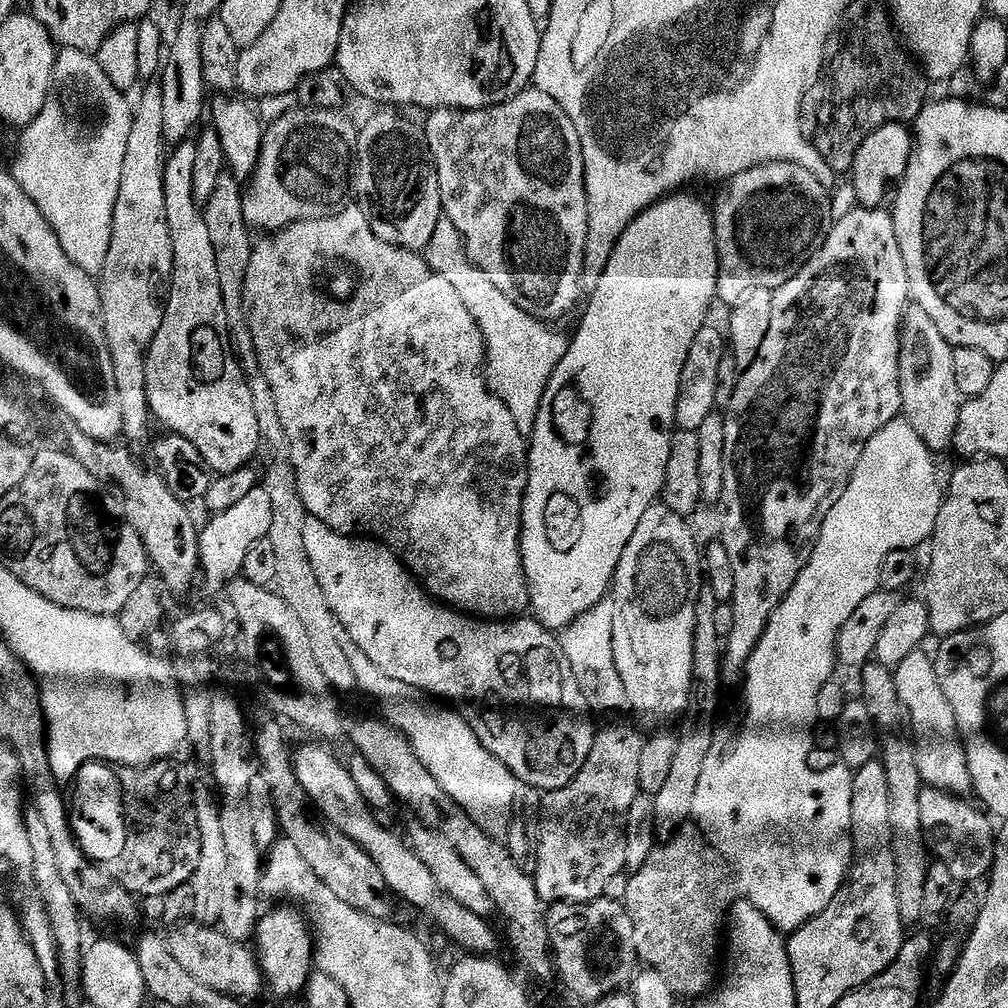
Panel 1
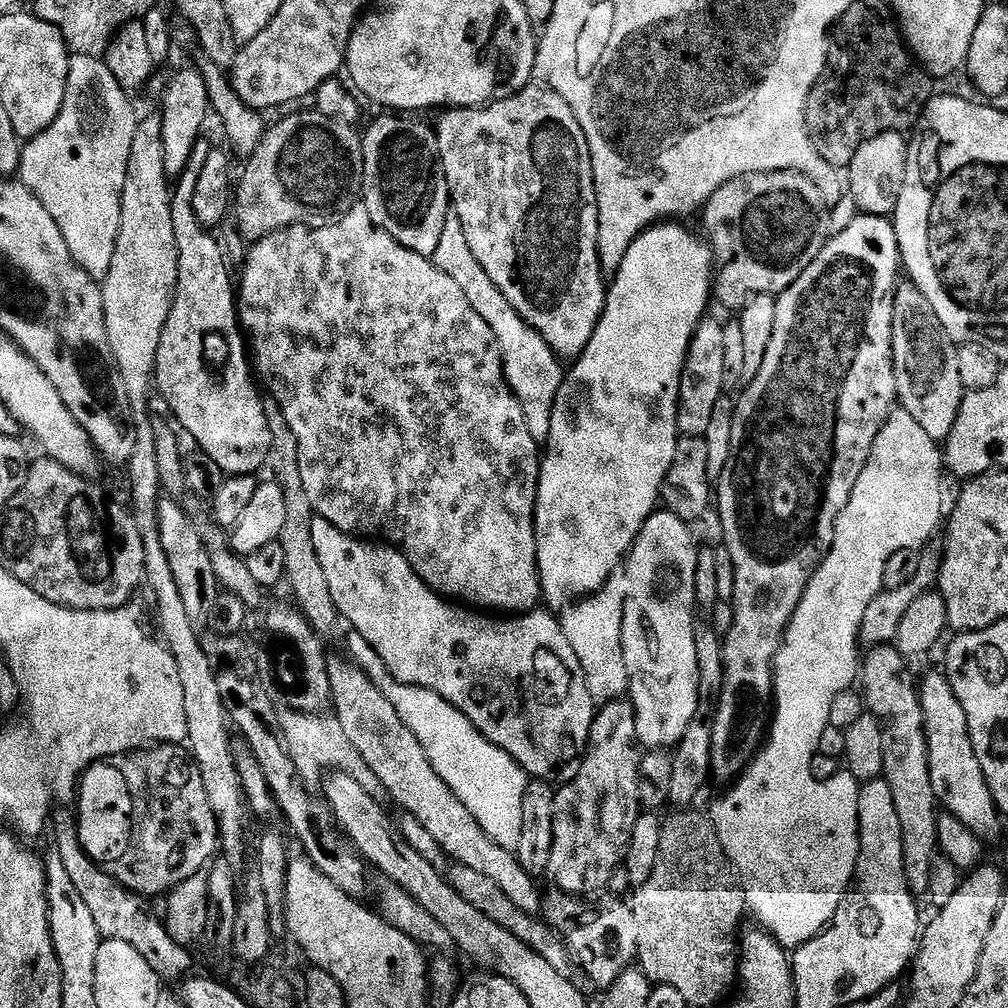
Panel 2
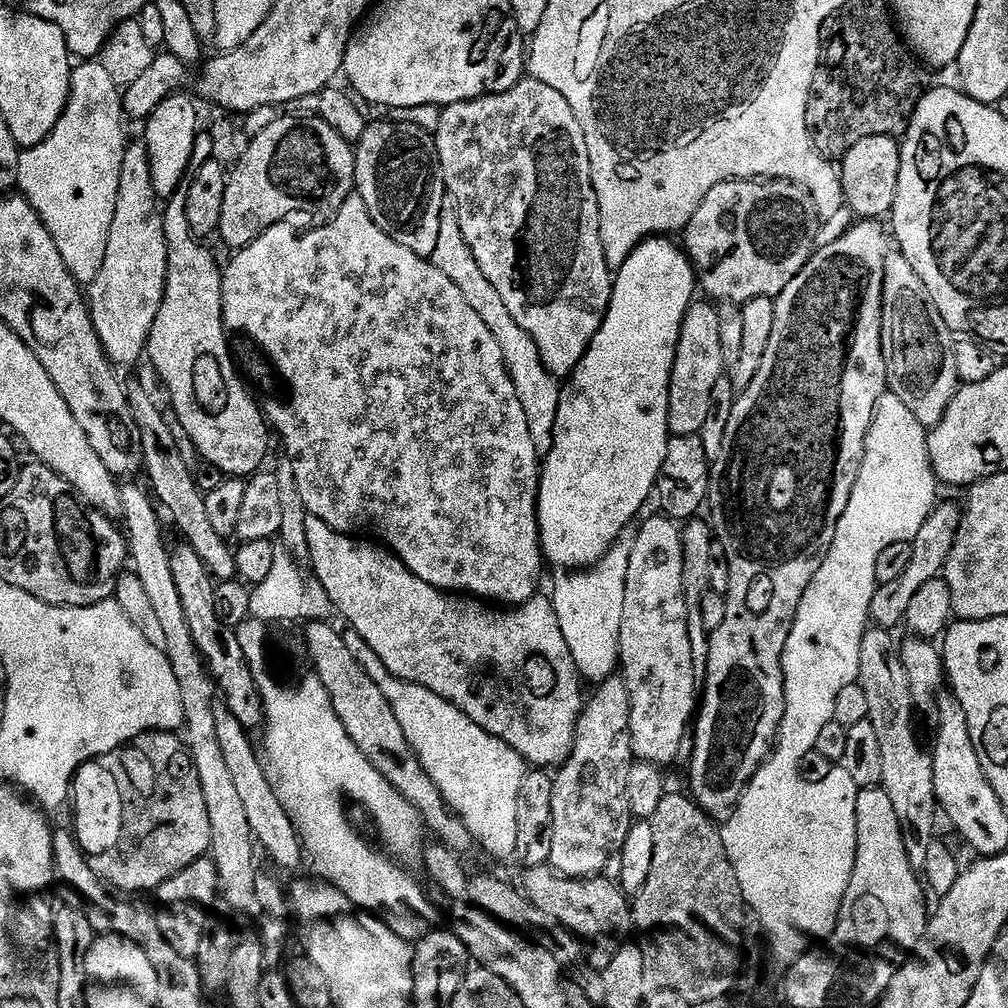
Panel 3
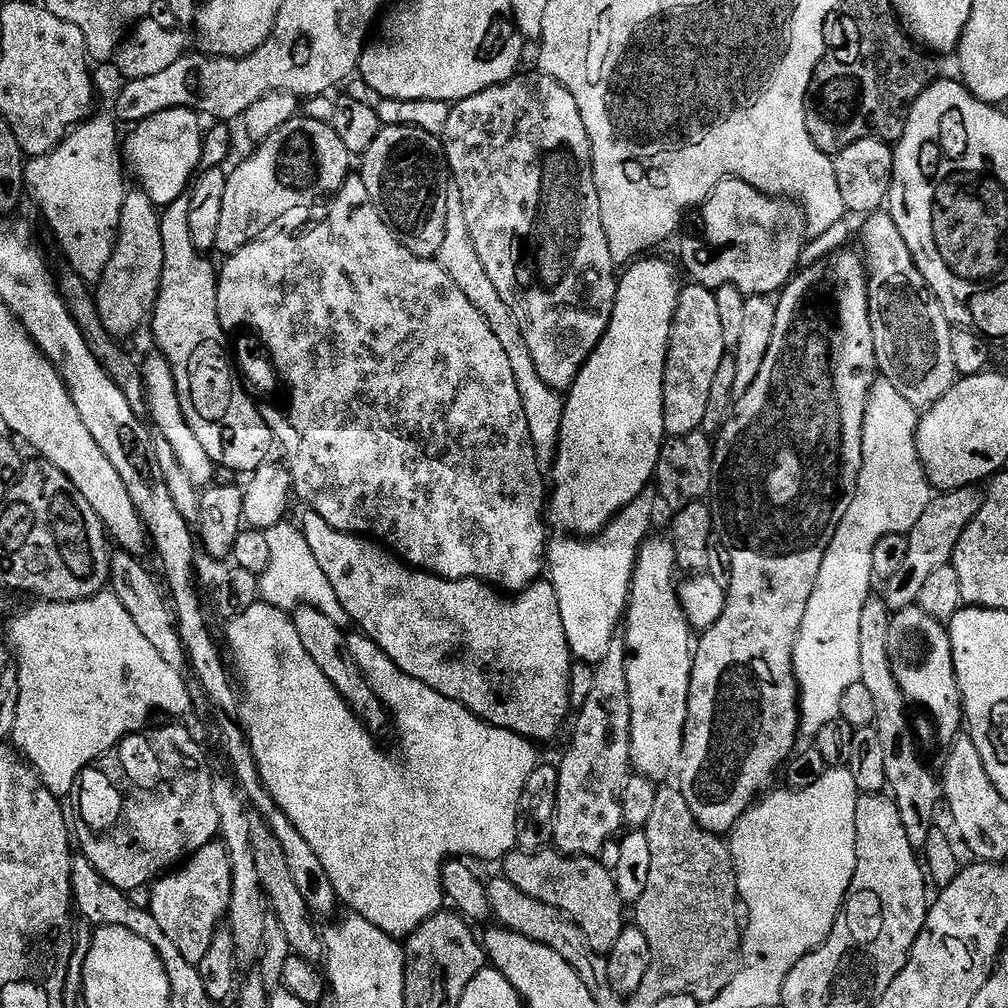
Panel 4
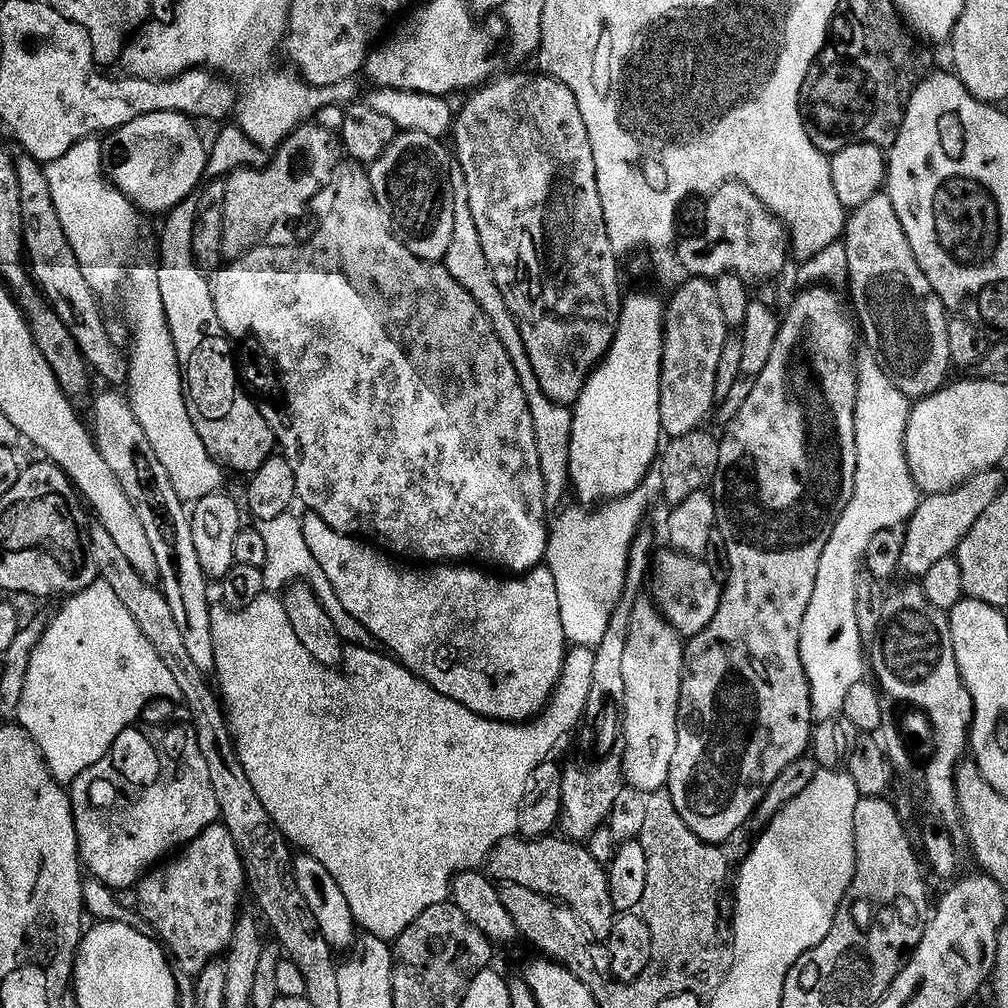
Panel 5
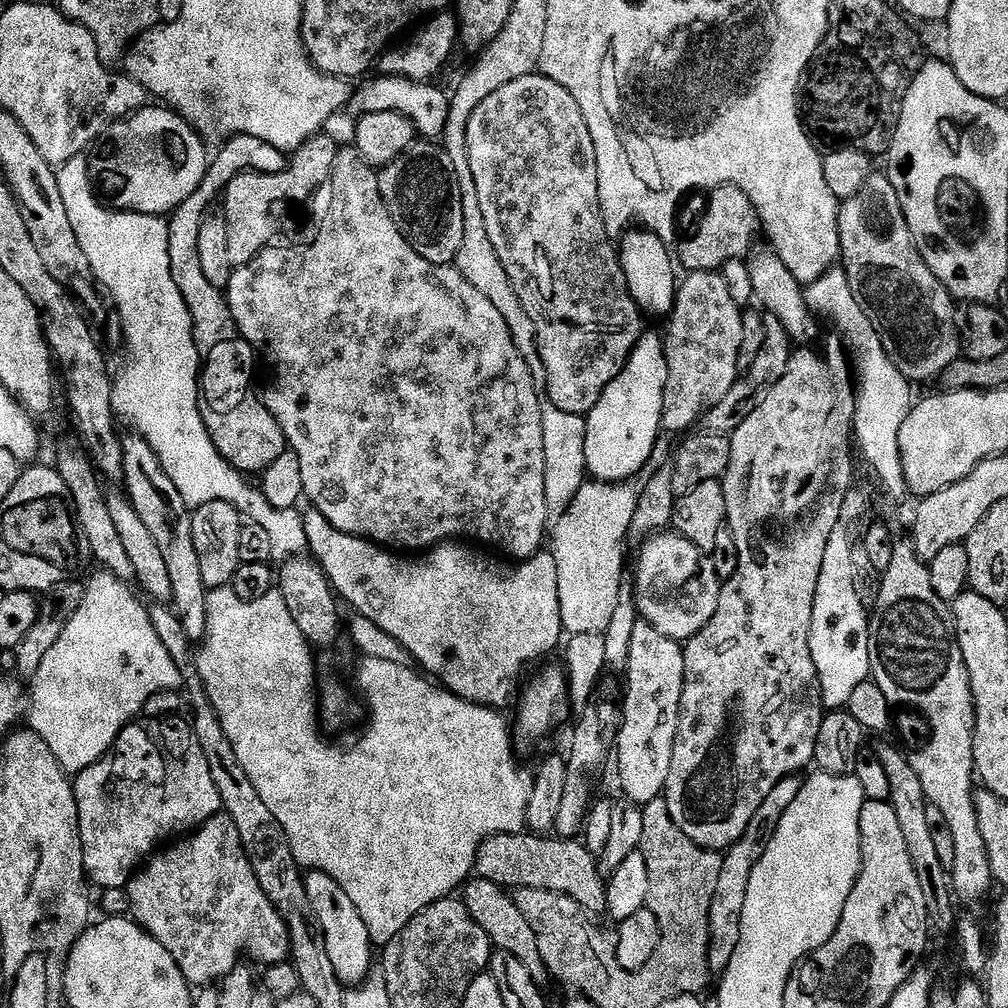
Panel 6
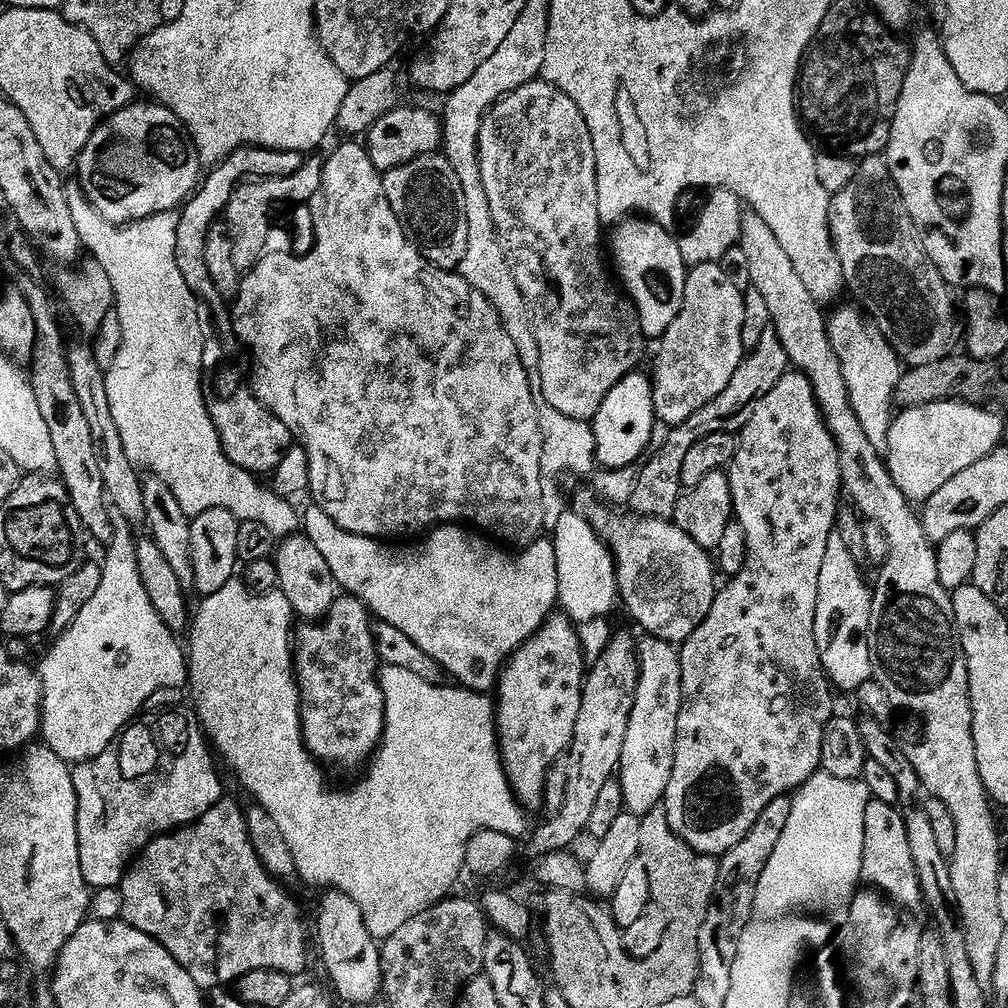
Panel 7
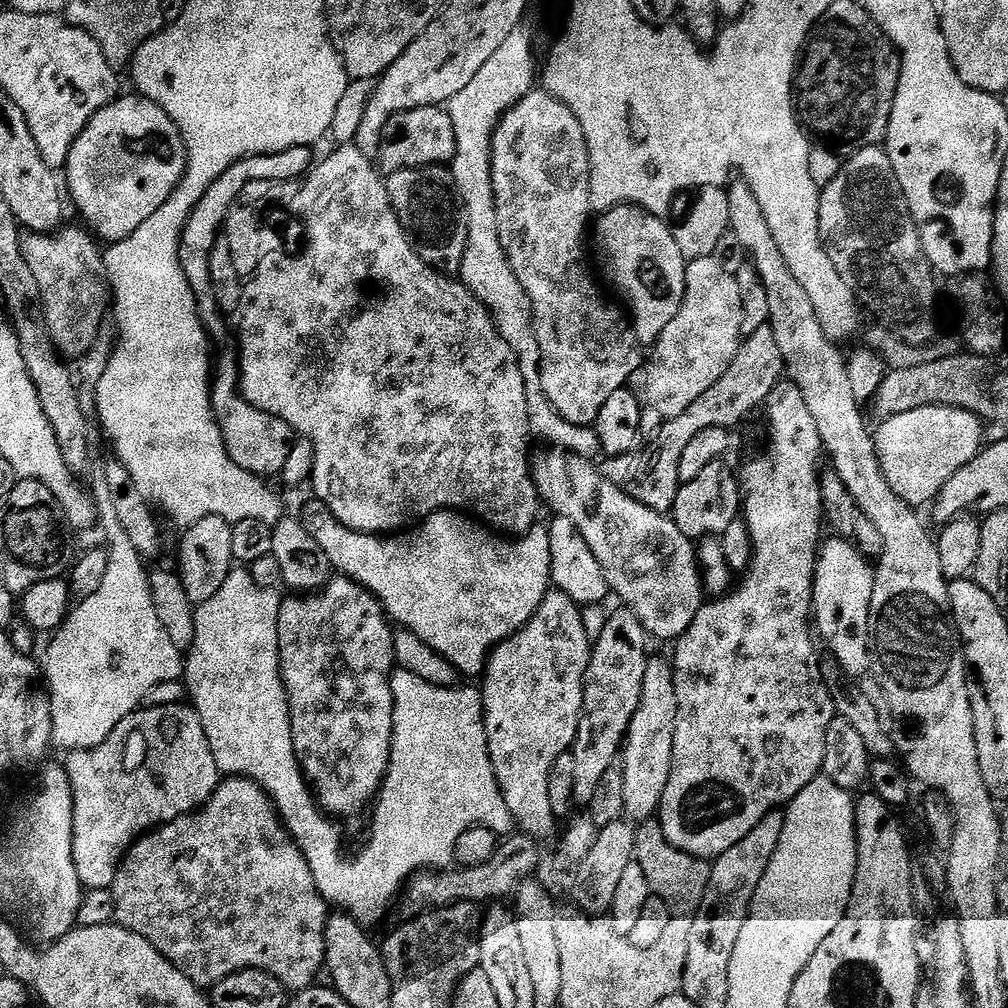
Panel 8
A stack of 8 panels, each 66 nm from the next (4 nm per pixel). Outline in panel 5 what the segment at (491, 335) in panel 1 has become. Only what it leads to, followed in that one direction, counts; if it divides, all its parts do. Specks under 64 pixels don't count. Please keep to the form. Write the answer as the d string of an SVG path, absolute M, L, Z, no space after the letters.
M463 190L457 191L454 198L454 242L450 242L450 250L444 256L442 263L450 274L450 278L454 278L454 282L458 282L458 286L462 286L462 290L466 290L470 298L474 298L474 302L484 311L486 318L490 318L502 346L506 346L514 362L514 370L518 370L518 378L522 382L522 390L526 394L534 418L534 428L538 438L538 458L542 462L542 478L546 486L546 502L549 509L559 509L565 503L563 502L564 495L570 492L568 475L570 474L573 409L563 404L556 404L542 390L534 374L534 366L530 366L530 358L522 342L520 326L510 306L506 306L506 298L502 298L502 290L498 290L490 262L486 262L486 253L482 251L482 238L478 238L478 226L474 226L470 198Z

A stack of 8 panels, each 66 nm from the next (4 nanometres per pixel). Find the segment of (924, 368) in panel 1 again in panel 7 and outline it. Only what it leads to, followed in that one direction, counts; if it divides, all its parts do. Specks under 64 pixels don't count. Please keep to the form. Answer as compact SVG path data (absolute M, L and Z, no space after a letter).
M883 155L863 157L855 165L849 184L829 199L828 228L832 231L832 245L836 248L838 262L842 262L847 291L856 295L855 303L862 306L877 330L884 335L886 342L890 342L901 365L917 368L938 362L949 355L954 292L948 287L942 274L938 274L938 270L928 261L928 255L920 245L910 214Z

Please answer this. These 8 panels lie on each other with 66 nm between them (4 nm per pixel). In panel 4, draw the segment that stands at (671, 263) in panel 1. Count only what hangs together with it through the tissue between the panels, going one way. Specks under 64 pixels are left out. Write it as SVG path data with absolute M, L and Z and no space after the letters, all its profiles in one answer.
M641 258L627 269L628 272L619 277L616 290L616 305L614 314L610 318L610 326L606 334L598 342L598 346L590 354L590 358L582 366L578 378L573 382L572 387L566 393L564 401L564 417L562 418L562 430L560 431L560 449L556 452L556 463L553 465L552 484L556 489L550 492L550 524L557 528L557 533L571 534L576 538L591 538L607 526L634 498L638 498L653 483L656 474L656 463L660 457L660 450L666 443L664 431L664 364L668 361L668 343L672 337L672 323L676 317L676 307L682 281L676 277L676 268L667 264L664 260L648 260L652 258Z

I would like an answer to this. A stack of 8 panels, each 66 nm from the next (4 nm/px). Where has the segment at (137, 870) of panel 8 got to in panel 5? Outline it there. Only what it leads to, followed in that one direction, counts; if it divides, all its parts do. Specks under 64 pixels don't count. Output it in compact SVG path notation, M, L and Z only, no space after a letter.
M217 822L211 824L198 838L191 840L172 862L168 869L164 869L164 866L153 868L140 881L136 888L140 903L138 912L142 920L149 924L147 927L158 937L159 943L170 953L175 967L183 975L196 978L209 963L227 953L234 938L236 922L242 912L240 899L244 892L246 896L244 860L240 857L236 839L230 834L230 830L223 823Z

